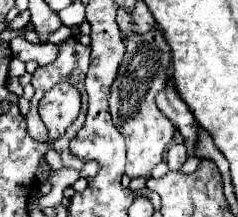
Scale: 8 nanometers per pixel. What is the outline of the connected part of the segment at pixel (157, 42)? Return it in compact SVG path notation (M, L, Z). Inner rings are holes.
M154 27L148 33L132 33L126 39L126 53L114 79L110 93L110 113L118 131L126 139L126 175L128 177L148 177L152 169L162 161L164 149L172 141L176 129L172 121L156 107L156 95L166 89L168 67L172 65L170 47L164 33Z

